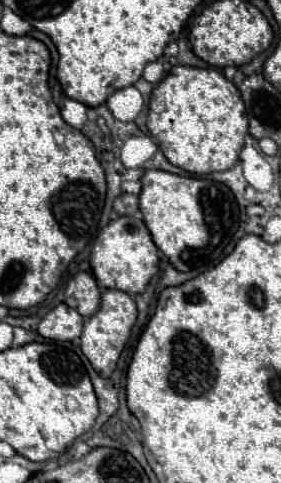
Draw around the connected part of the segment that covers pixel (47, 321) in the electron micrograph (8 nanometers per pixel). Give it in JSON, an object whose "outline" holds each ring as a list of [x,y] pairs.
{"outline":[[[59,304],[51,312],[47,312],[37,328],[37,332],[49,340],[75,340],[81,336],[81,330],[81,314],[67,304]]]}

